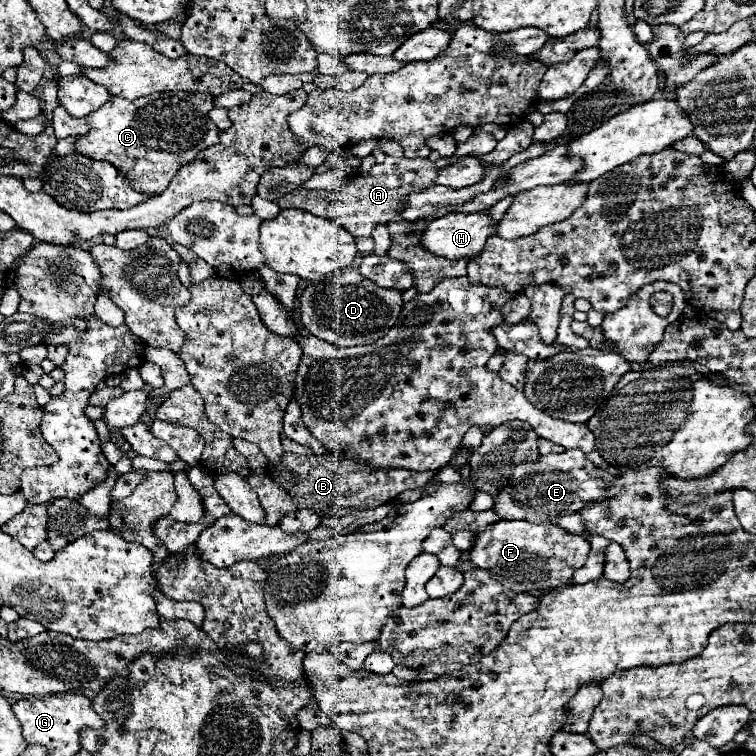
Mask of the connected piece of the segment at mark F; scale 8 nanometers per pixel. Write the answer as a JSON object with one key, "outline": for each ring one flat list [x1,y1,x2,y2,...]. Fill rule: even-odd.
{"outline":[[498,521,492,527,482,529,476,535,474,549,468,553,470,561,488,569,498,583,514,593,530,593,542,597,556,587,572,585,572,575,580,569,590,553,588,539,572,535,552,523,528,523,528,521]]}

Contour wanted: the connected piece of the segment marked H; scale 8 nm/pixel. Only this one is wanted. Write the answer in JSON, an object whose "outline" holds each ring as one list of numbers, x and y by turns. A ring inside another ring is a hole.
{"outline":[[480,211,480,215,464,215,464,213,448,213,440,219,434,219,424,235,420,245,438,257,450,259,450,261,458,261,458,259,474,259,476,255,480,255,480,251,484,249,486,239,490,237,490,231,496,229,496,223,492,223,488,211]]}

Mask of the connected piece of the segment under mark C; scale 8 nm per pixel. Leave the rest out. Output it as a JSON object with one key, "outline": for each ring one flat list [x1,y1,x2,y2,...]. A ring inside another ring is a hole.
{"outline":[[198,91,152,93,136,101,112,97,86,117,90,131,76,139,74,149,84,157,112,163,118,173,124,175,128,187,148,197,156,197,168,187,182,165,216,143,218,129,208,117,212,107,212,95]]}

